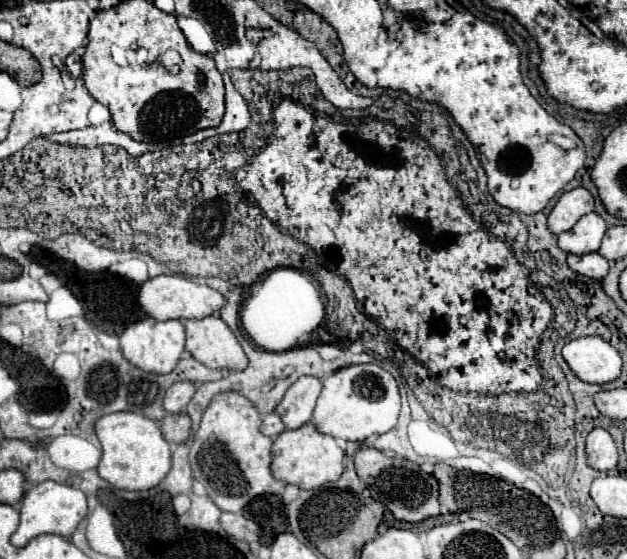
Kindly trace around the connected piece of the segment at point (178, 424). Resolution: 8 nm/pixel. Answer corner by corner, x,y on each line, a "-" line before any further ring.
167,415
161,421
161,433
167,443
185,443
191,435
189,415

